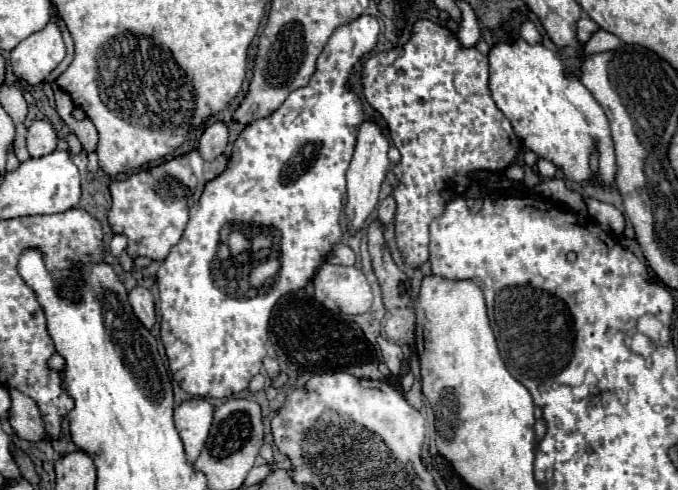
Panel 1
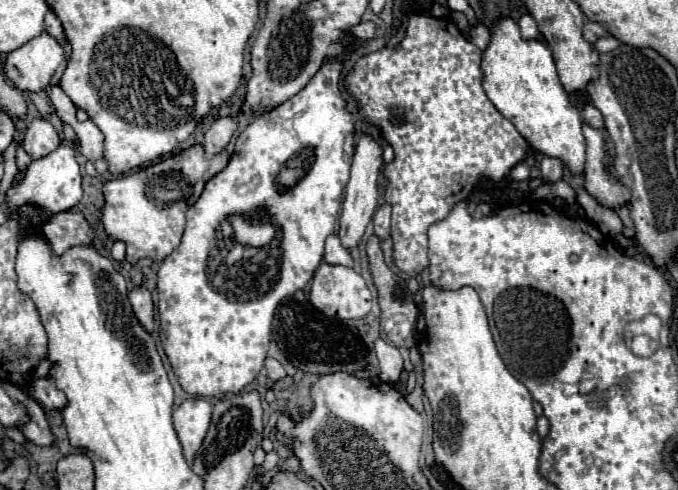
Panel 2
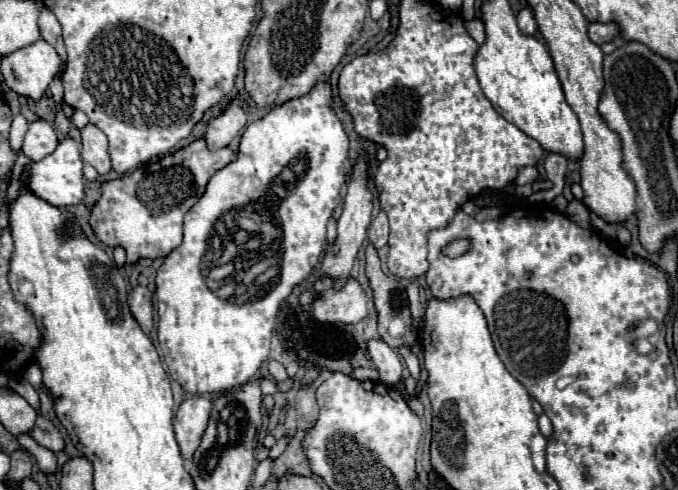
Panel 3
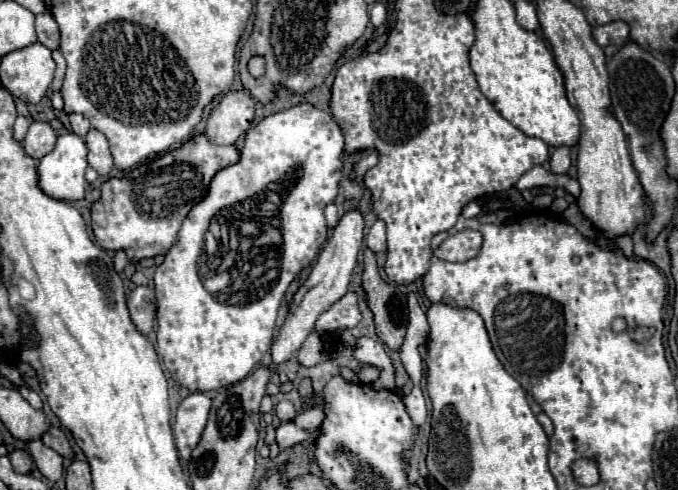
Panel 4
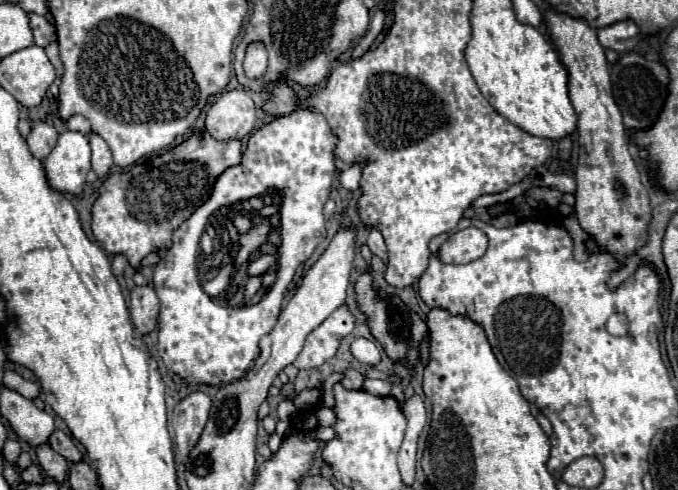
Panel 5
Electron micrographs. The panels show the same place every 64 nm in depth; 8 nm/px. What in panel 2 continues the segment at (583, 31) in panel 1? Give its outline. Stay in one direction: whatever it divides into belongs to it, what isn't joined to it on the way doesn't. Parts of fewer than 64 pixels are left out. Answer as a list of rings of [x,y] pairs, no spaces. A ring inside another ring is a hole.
[[[586,22],[584,24],[584,38],[588,42],[594,44],[598,38],[604,38],[604,36],[608,36],[608,30],[604,26],[600,26],[598,22]]]

